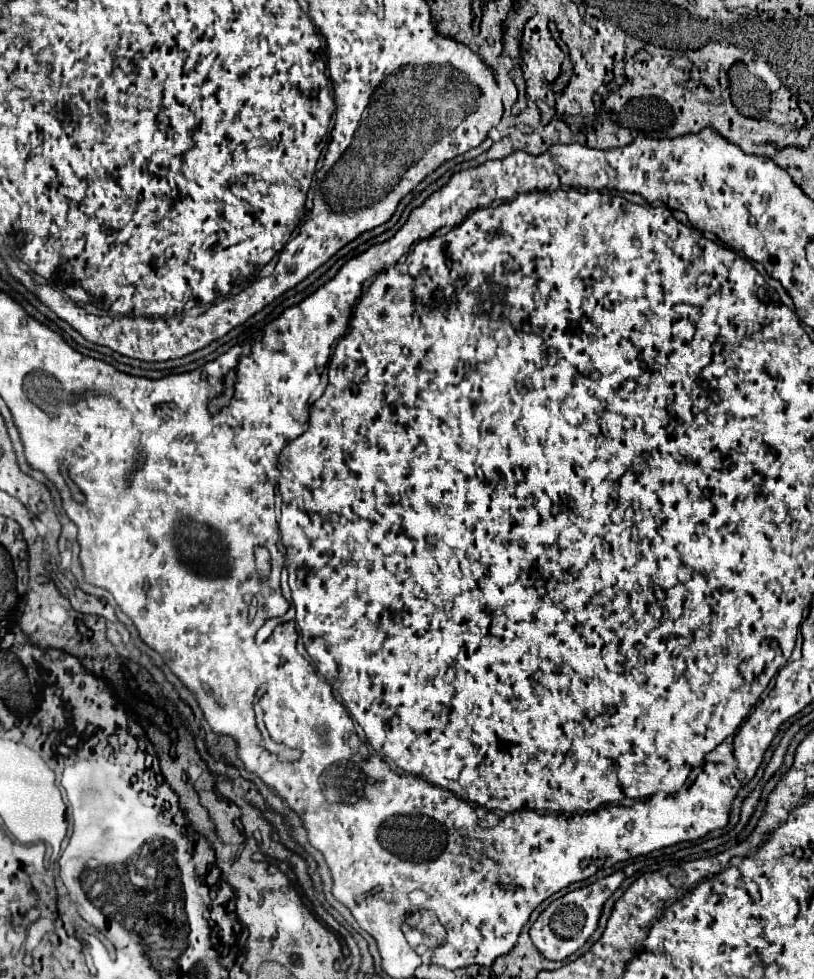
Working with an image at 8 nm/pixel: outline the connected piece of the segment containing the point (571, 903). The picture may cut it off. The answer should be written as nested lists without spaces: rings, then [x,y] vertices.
[[[617,870],[611,876],[605,876],[589,886],[583,886],[579,890],[573,890],[557,900],[553,900],[541,914],[539,918],[533,922],[529,934],[533,944],[537,946],[537,950],[547,958],[547,960],[565,960],[571,954],[575,954],[593,934],[593,930],[599,924],[601,912],[603,912],[603,904],[613,896],[613,892],[621,886],[621,882],[625,880],[625,872]]]

